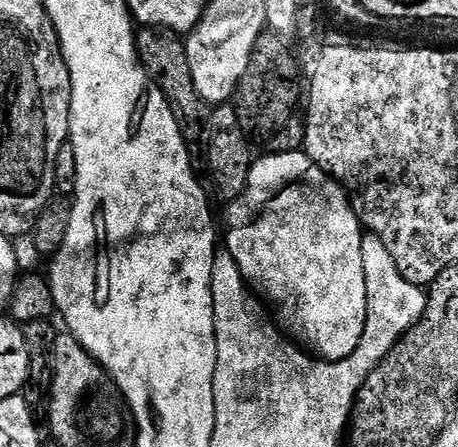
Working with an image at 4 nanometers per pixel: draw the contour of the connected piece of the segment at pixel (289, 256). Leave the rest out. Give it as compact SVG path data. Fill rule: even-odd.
M304 150L281 151L278 155L269 154L273 153L262 154L265 156L262 159L258 158L254 162L249 169L245 192L238 199L234 199L232 203L228 204L229 228L226 231L224 228L223 243L231 253L231 257L235 257L235 265L239 265L239 273L246 283L271 308L272 318L275 320L278 328L290 340L296 341L302 348L312 352L314 356L331 363L338 363L341 359L351 357L351 353L355 353L355 349L363 337L363 329L367 321L367 285L363 277L363 249L361 248L363 228L361 221L353 211L353 204L350 203L345 188L336 179L325 174L313 164Z

